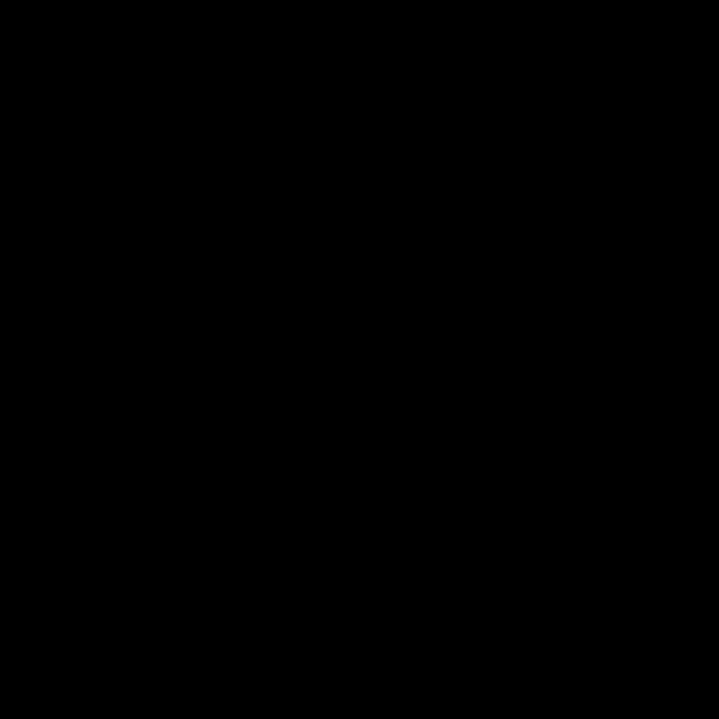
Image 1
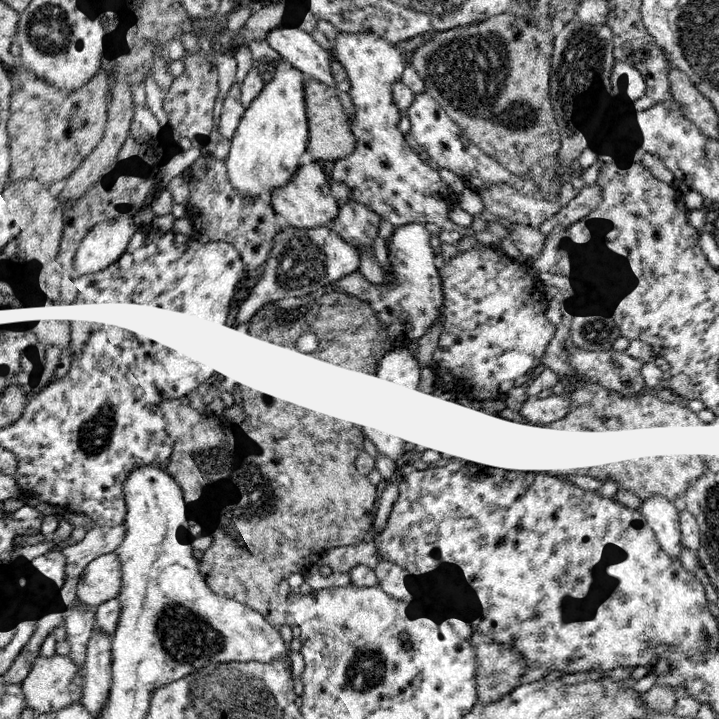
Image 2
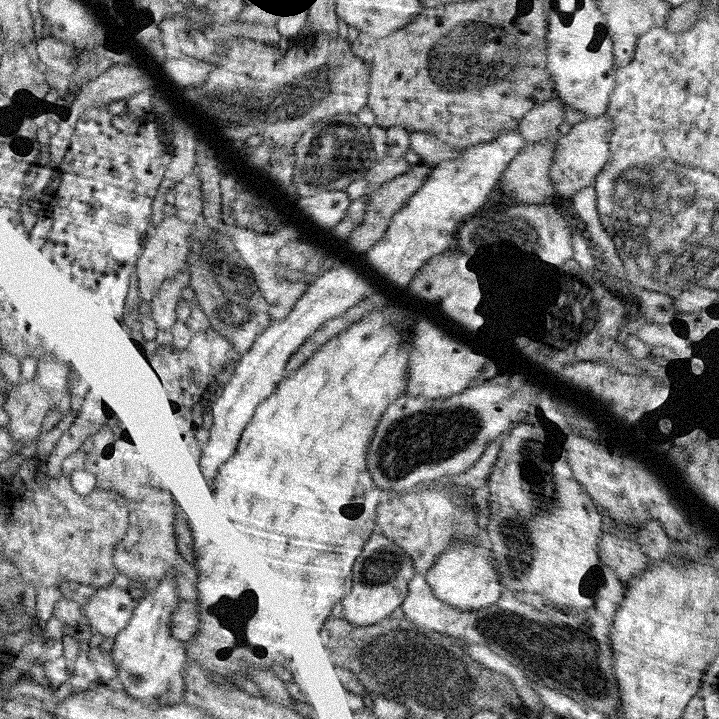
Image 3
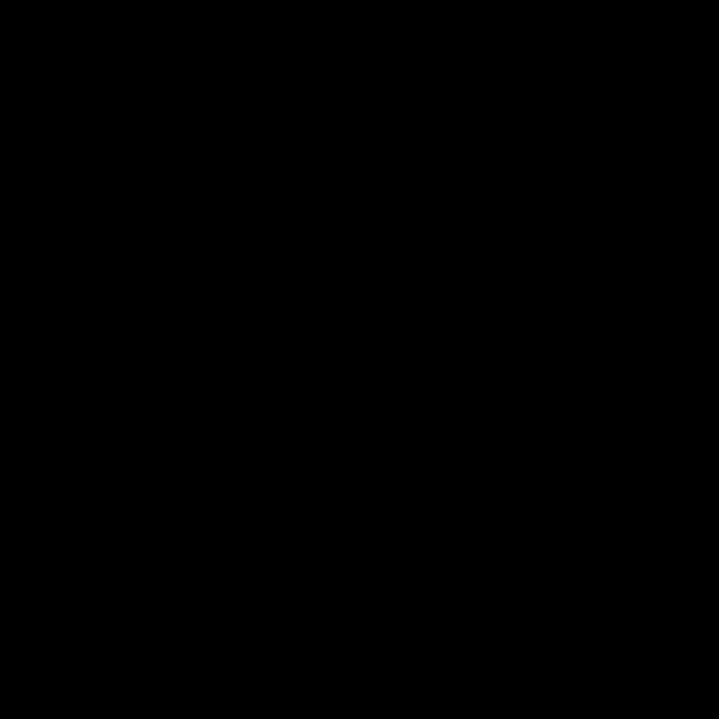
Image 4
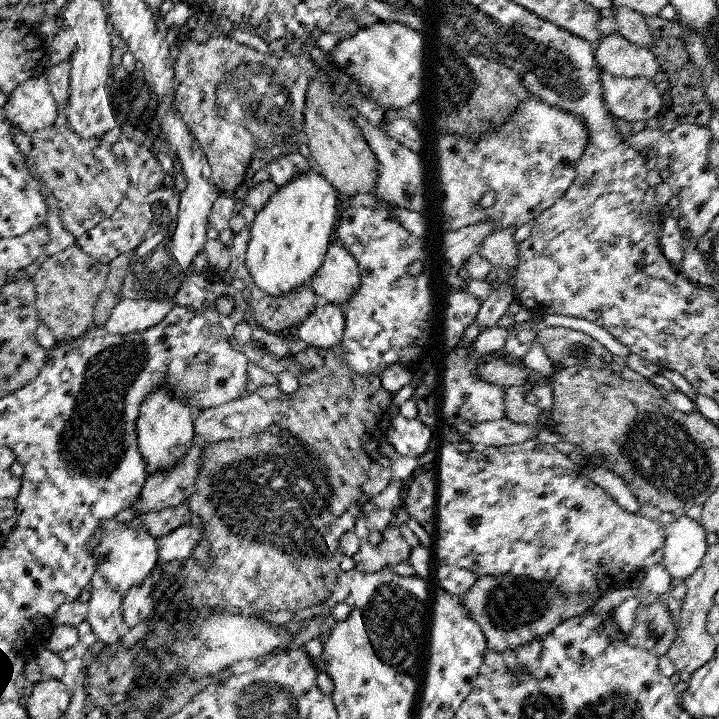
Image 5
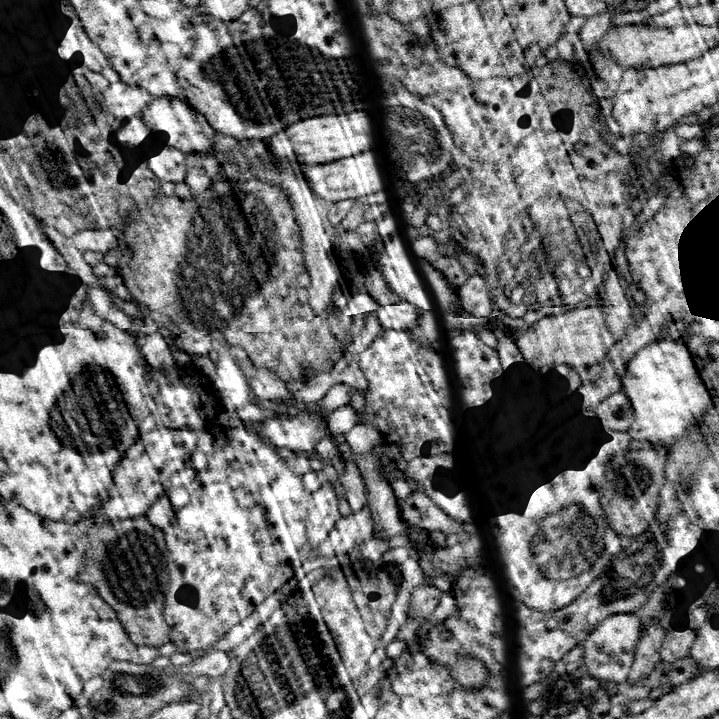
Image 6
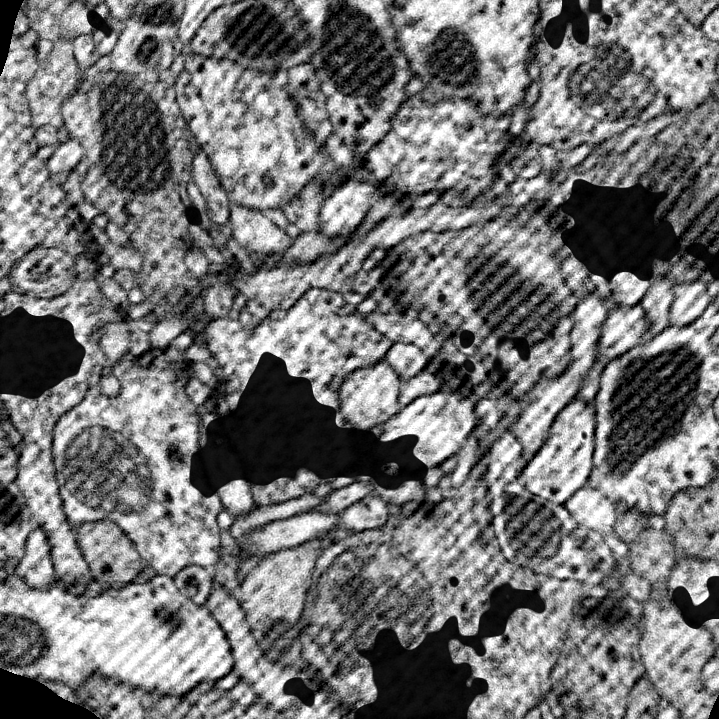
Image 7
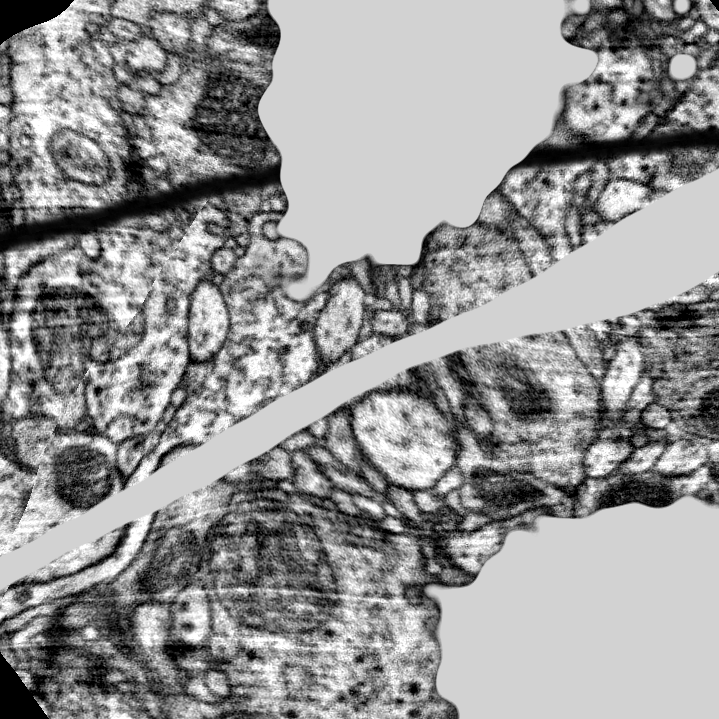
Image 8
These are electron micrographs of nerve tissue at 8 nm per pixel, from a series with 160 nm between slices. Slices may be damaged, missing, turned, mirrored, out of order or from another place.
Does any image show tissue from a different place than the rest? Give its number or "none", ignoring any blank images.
3

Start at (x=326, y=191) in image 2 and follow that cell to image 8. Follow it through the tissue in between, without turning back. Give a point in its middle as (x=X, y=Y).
(x=336, y=329)

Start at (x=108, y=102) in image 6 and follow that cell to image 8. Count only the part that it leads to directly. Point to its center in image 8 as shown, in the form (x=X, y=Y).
(x=681, y=457)

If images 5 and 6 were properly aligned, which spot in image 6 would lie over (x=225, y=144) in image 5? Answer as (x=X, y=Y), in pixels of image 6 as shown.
(x=512, y=214)

